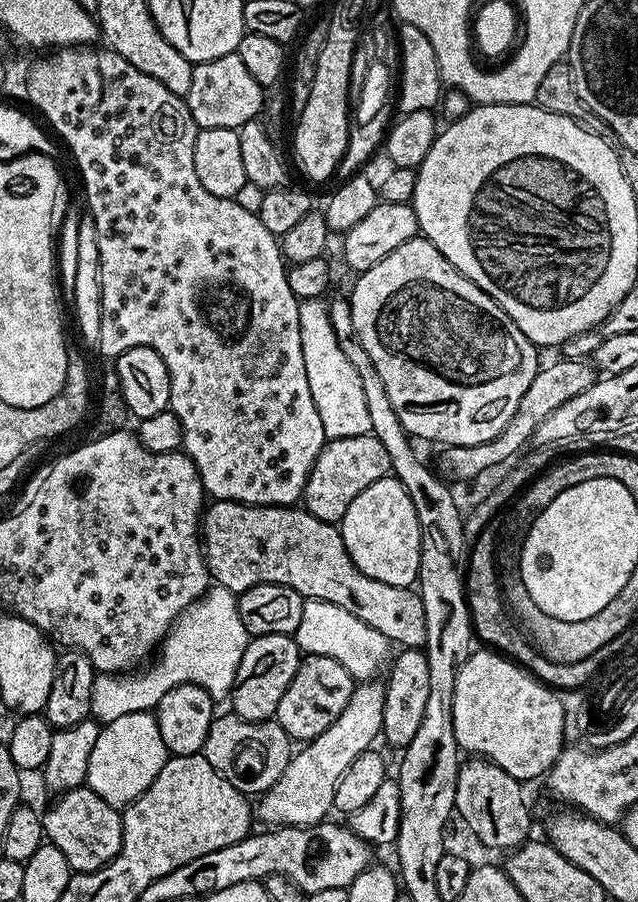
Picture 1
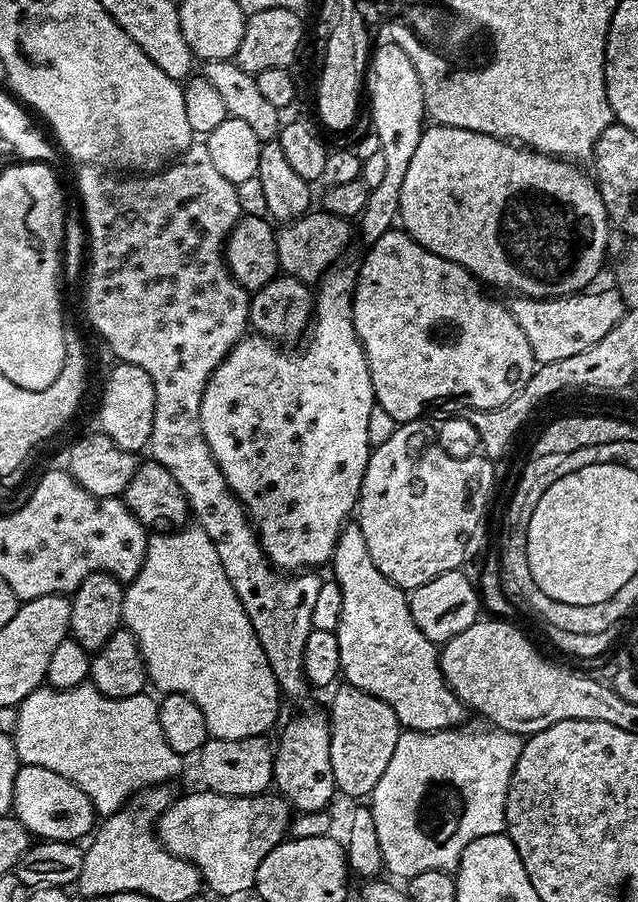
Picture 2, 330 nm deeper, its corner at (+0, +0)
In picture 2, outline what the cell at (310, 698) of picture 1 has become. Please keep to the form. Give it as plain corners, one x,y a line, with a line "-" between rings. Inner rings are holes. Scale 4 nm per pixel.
327,711
304,712
284,729
280,741
275,741
272,758
272,783
275,791
288,801
297,813
322,811
338,796
334,770
330,766
330,734
332,725

